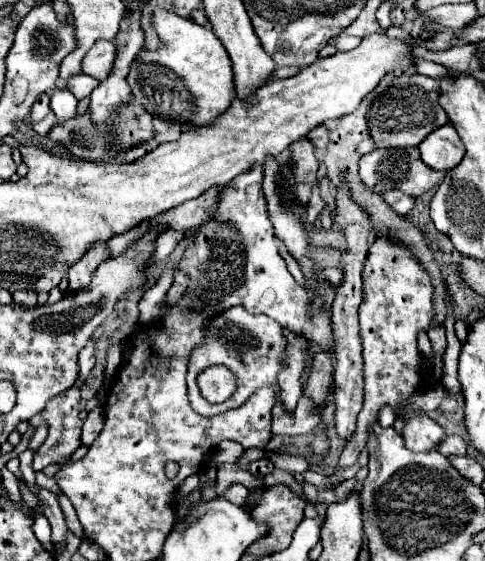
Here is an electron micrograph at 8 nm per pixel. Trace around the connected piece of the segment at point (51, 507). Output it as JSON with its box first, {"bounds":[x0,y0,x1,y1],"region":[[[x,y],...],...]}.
{"bounds":[39,489,67,543],"region":[[[39,489],[39,497],[41,501],[45,503],[45,517],[49,519],[51,523],[51,541],[53,543],[59,543],[59,541],[65,541],[65,533],[67,533],[67,525],[65,525],[65,517],[63,517],[63,511],[59,507],[59,501],[53,493],[49,493],[47,489]]]}

